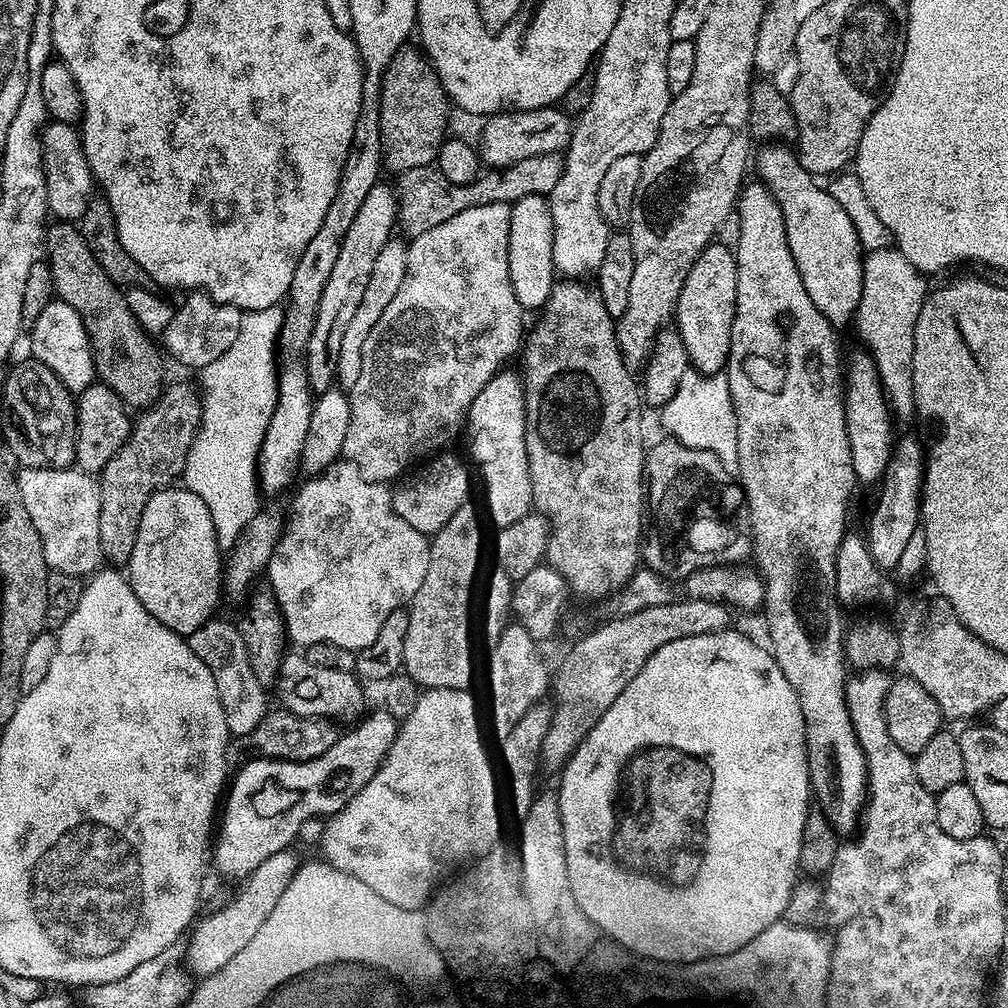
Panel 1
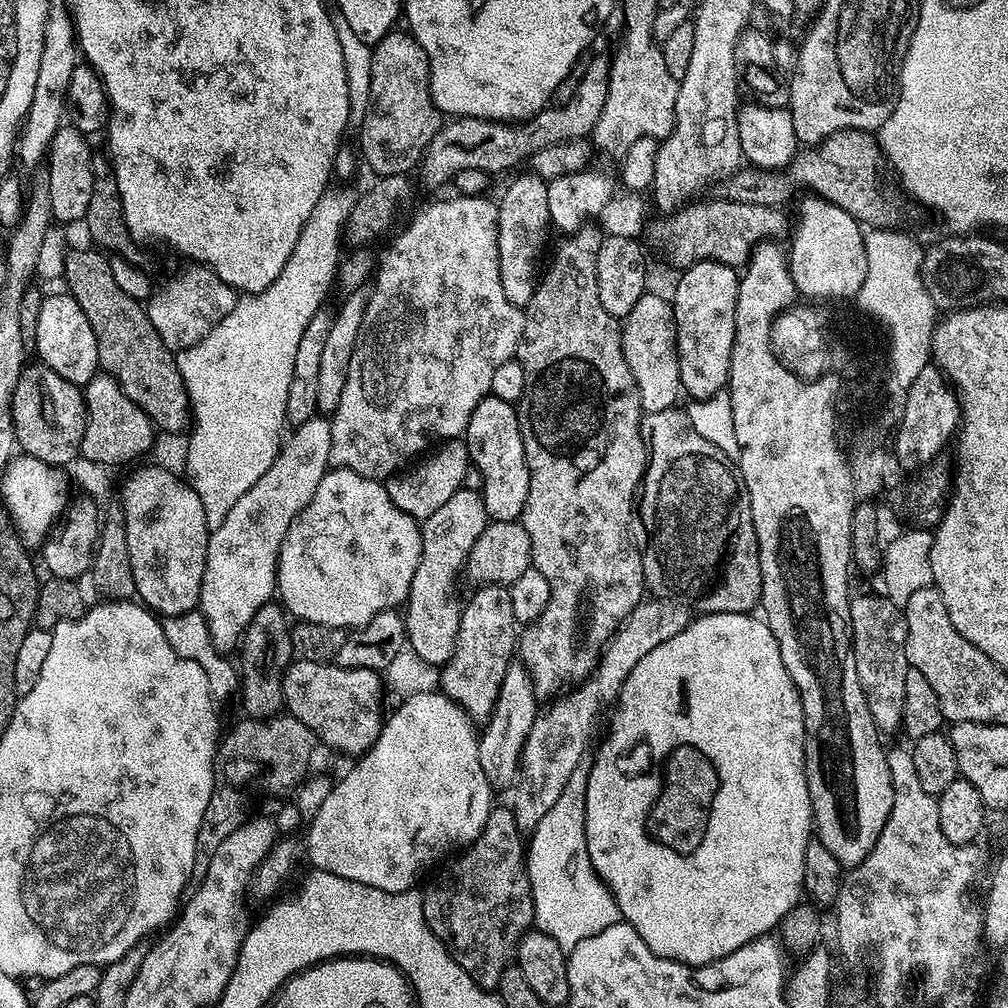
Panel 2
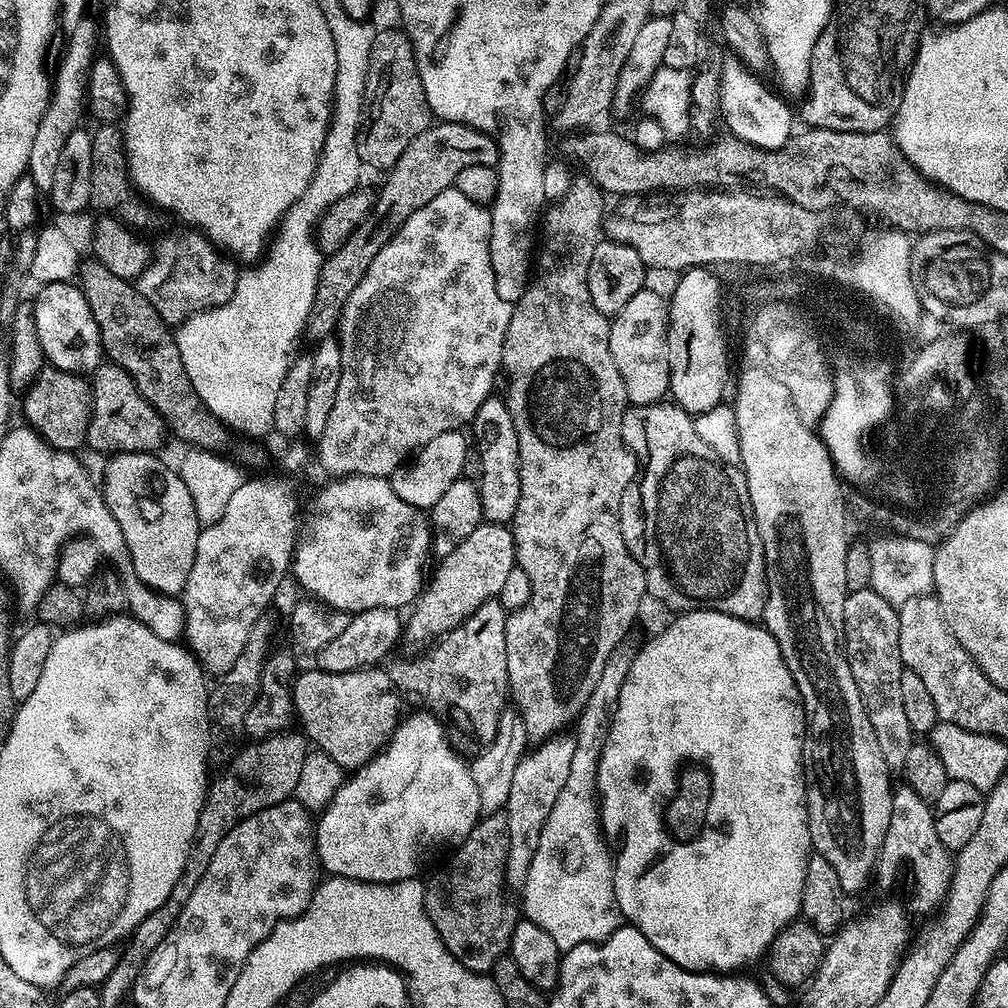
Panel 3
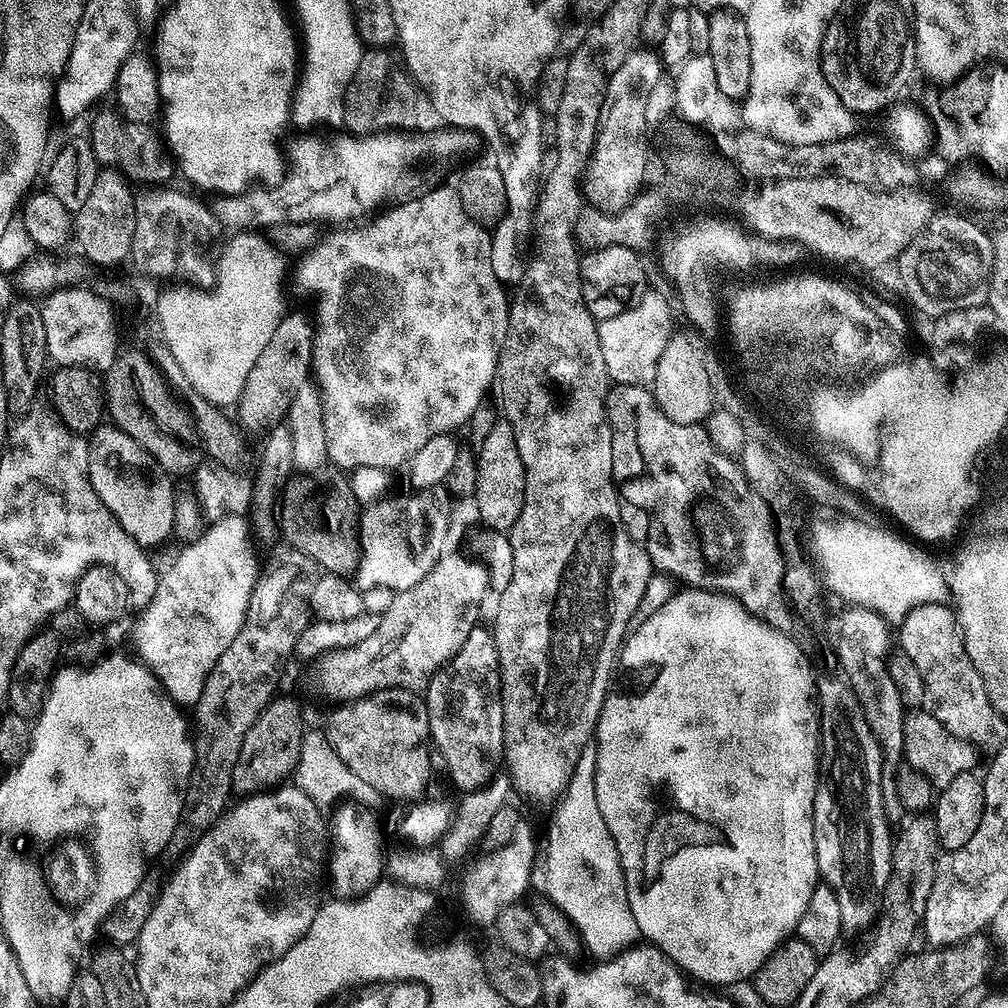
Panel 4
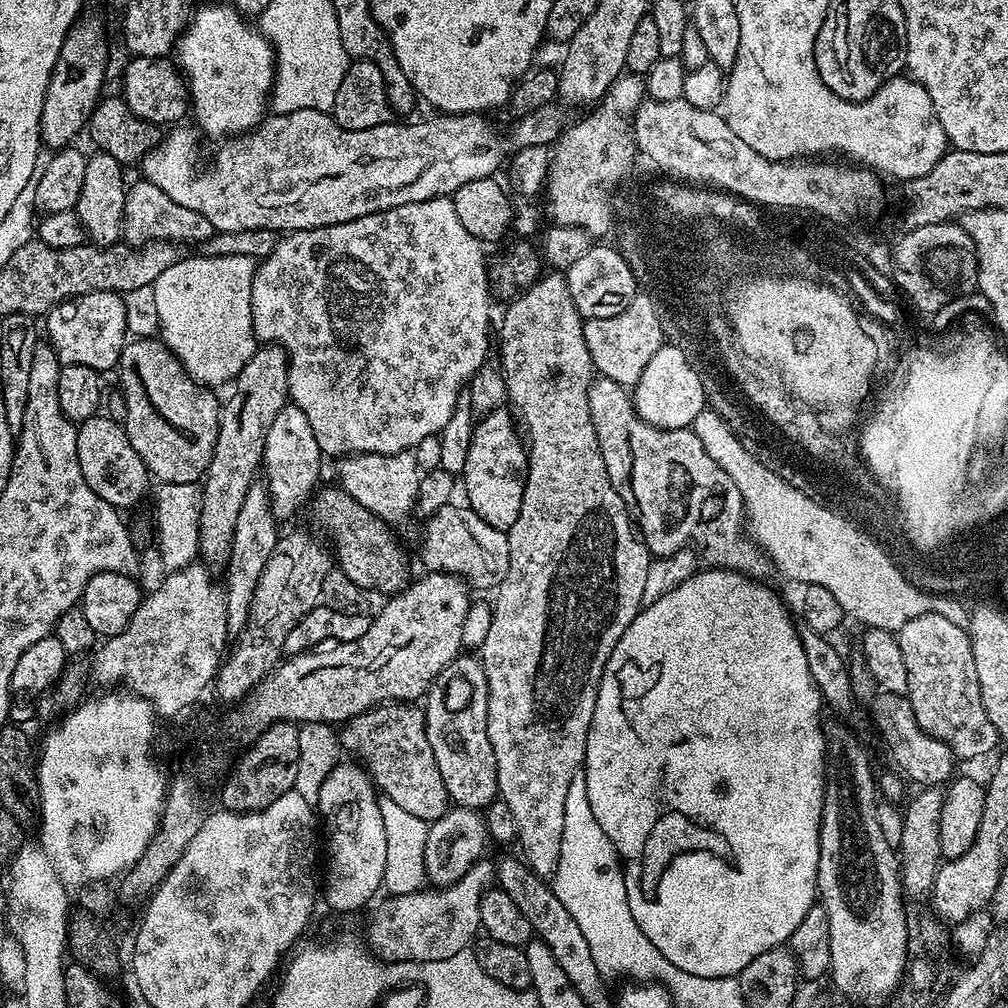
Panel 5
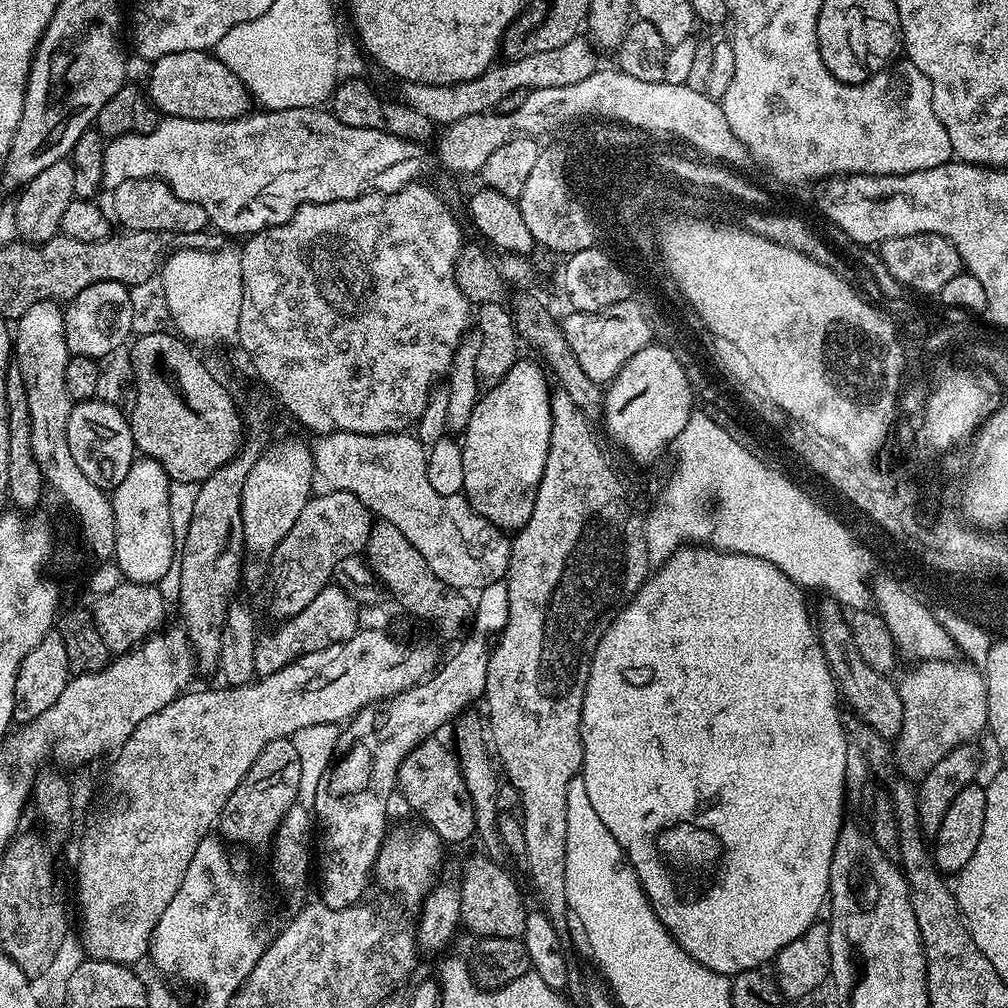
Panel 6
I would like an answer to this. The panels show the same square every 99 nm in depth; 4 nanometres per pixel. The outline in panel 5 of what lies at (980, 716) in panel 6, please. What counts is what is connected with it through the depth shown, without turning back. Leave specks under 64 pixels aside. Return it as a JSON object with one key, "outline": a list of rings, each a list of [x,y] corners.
{"outline":[[[935,612],[910,618],[910,622],[900,628],[898,639],[902,658],[906,658],[906,698],[914,710],[914,718],[918,718],[918,726],[926,730],[926,734],[946,742],[957,758],[986,755],[998,743],[998,737],[990,714],[986,714],[986,706],[982,706],[971,635]]]}

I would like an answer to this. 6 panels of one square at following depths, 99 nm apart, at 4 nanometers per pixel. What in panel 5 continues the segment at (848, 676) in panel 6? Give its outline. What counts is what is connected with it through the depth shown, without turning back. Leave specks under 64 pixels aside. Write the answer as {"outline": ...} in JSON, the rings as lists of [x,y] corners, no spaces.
{"outline":[[[880,692],[871,697],[870,703],[872,703],[870,714],[875,720],[875,728],[877,726],[880,730],[884,744],[888,747],[893,762],[897,764],[895,767],[911,783],[913,780],[914,783],[920,784],[916,786],[940,786],[953,779],[952,767],[958,764],[957,757],[952,755],[950,746],[946,746],[946,742],[926,734],[926,730],[918,726],[918,718],[914,718],[914,710],[907,698],[892,696],[889,692]]]}

